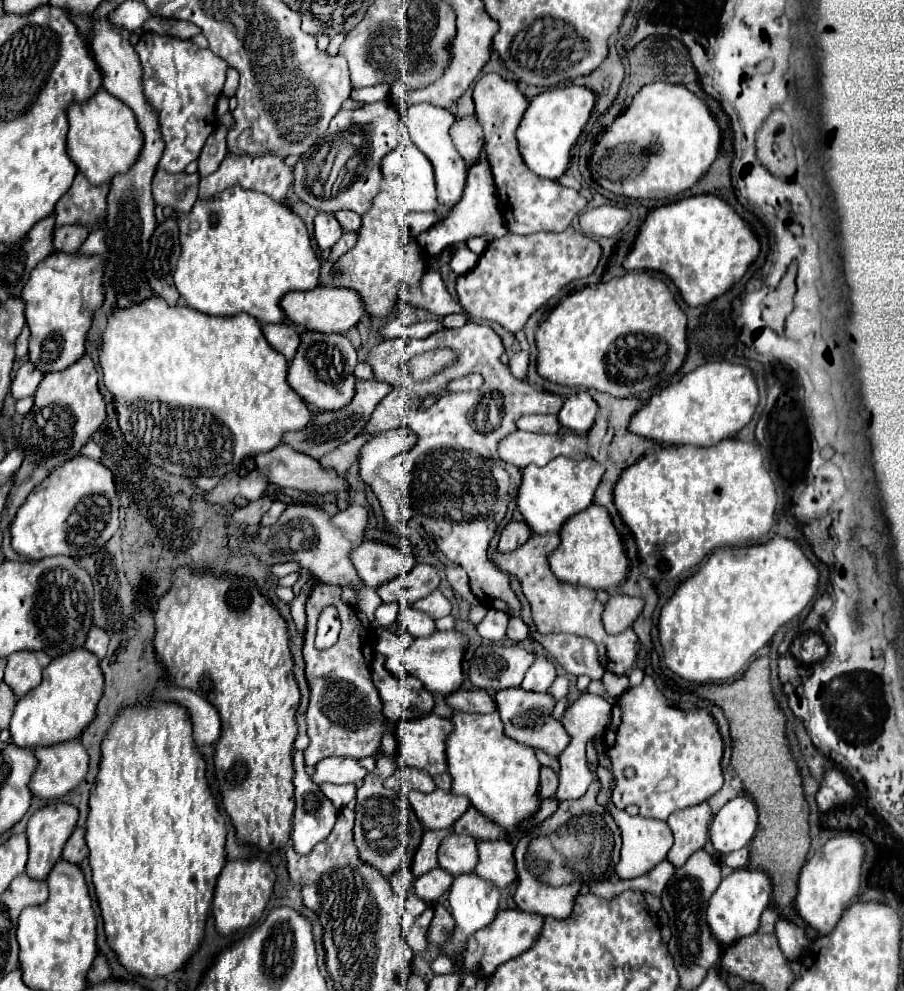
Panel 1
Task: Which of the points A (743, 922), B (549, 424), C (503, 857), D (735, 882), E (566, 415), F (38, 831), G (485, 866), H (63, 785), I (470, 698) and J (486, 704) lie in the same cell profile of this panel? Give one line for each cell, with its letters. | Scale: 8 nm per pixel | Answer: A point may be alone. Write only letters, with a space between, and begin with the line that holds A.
A D
B
C G
E
F
H
I J

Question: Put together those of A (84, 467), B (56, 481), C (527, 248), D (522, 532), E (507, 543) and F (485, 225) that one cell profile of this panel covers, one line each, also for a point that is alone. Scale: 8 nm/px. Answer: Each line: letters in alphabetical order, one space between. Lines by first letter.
A B
C
D E
F

